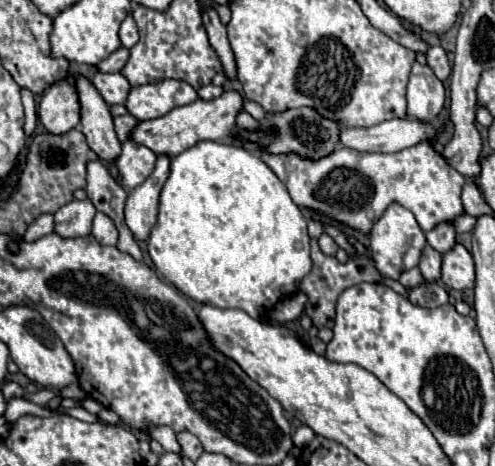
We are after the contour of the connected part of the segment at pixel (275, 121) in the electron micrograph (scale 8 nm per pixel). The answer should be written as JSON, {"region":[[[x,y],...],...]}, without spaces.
{"region":[[[292,108],[292,110],[286,110],[282,114],[266,114],[266,120],[264,120],[266,126],[276,126],[280,128],[280,136],[278,138],[272,138],[268,134],[258,134],[258,140],[274,154],[286,154],[286,152],[296,152],[304,158],[312,158],[312,160],[318,160],[322,156],[328,156],[340,142],[338,142],[338,134],[340,134],[340,128],[336,122],[332,120],[326,120],[322,118],[316,110],[312,108]]]}

